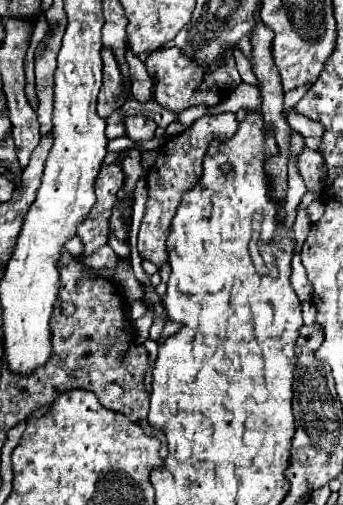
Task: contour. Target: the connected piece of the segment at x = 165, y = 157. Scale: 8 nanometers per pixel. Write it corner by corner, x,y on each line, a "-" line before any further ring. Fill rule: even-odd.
220,113
220,115
204,115
194,121
190,129
186,129
180,135
174,135
164,141
164,145
158,149
158,159
150,171
150,177
146,179
148,183
148,203
146,203
146,213
140,225
138,233
138,253
142,259
152,261
156,267
162,267
168,263
168,251
166,251
166,233
170,229
170,223
176,215
176,207
180,203
180,197
186,189
190,189
198,177
202,175
202,157
208,149
208,143
218,137
226,139
232,137
234,131
238,129
236,113
-
204,143
204,149
200,147

